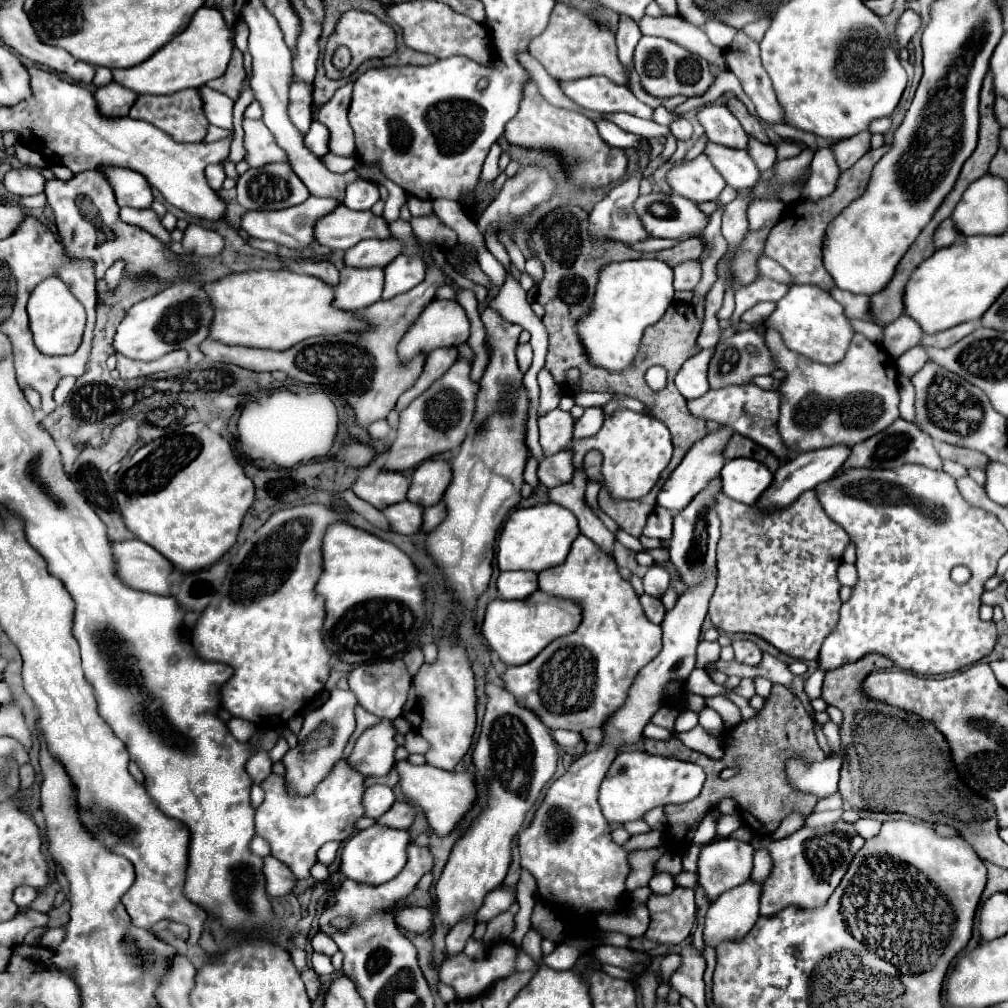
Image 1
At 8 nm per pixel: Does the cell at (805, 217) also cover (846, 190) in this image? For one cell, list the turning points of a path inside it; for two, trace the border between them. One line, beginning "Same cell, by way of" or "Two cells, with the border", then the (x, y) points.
Same cell, by way of (825, 204)

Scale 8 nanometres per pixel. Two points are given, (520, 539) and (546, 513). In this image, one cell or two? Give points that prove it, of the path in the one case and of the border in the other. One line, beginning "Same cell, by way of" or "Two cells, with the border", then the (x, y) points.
Same cell, by way of (529, 533)

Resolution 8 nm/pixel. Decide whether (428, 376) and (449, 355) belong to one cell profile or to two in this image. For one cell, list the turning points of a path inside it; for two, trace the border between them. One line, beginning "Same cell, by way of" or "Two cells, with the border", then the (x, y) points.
Same cell, by way of (435, 363)

